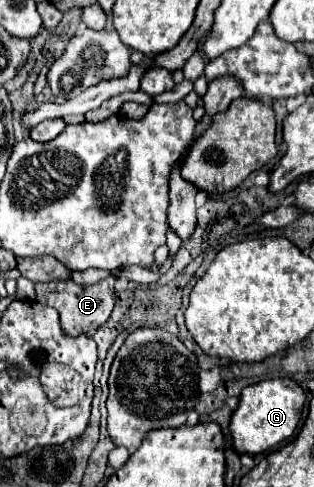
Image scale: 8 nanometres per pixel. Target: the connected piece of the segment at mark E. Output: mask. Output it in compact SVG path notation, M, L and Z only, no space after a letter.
M107 277L99 283L93 285L77 285L73 281L49 281L49 283L37 283L37 301L43 305L51 305L59 311L61 315L61 327L67 335L77 337L77 335L91 335L99 325L103 325L111 309L115 305L115 277Z

